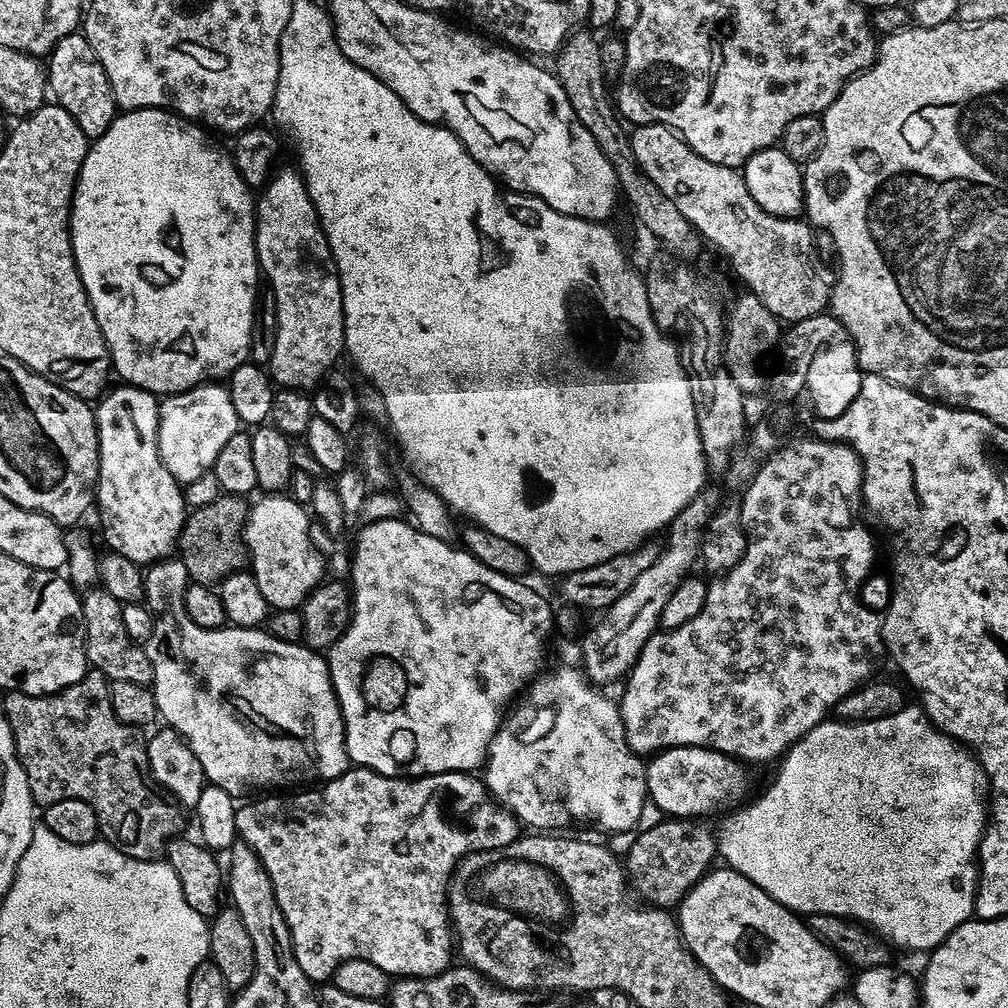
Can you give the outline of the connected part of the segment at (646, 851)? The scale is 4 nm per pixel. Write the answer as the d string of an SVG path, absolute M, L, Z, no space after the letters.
M664 818L660 824L645 832L640 832L635 837L626 855L626 875L631 891L645 905L665 910L675 909L680 899L704 877L705 872L713 867L718 856L718 840L713 829L711 832L704 824L707 823L697 822L692 818Z

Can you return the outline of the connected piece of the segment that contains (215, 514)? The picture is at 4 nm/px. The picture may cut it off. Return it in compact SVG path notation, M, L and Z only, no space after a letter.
M221 494L217 500L210 502L210 506L193 508L187 513L184 530L180 534L178 558L195 583L219 585L231 572L239 572L249 563L248 546L244 542L248 510L245 497Z

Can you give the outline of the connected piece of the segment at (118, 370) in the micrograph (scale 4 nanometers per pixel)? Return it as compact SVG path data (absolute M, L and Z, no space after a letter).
M138 108L125 111L123 114L117 115L116 119L112 121L112 124L106 130L106 134L102 134L98 139L91 141L86 158L82 162L82 170L76 179L76 189L72 195L72 211L68 217L68 230L72 234L72 253L76 259L78 274L82 278L82 286L86 290L88 301L94 310L94 318L102 330L104 344L108 347L108 356L112 360L115 375L117 377L120 375L122 378L121 381L124 384L133 384L136 388L145 388L153 394L185 392L186 389L194 388L198 384L223 381L225 378L231 376L237 366L245 363L249 359L248 347L250 346L250 338L252 337L254 306L256 305L258 285L261 283L259 280L262 280L260 262L256 259L256 205L254 203L254 192L238 174L231 155L225 149L223 152L207 135L211 136L201 125L186 120L183 116L178 116L171 110L165 110L163 108Z

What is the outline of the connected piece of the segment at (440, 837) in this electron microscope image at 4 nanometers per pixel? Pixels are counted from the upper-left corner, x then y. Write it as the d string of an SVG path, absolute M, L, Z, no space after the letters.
M359 766L349 767L348 771L343 772L338 778L321 783L317 792L308 792L312 790L300 790L297 796L284 796L288 794L268 794L265 800L256 800L253 804L241 803L236 810L236 830L239 839L243 843L249 844L254 850L254 854L258 856L262 862L262 866L266 870L266 874L270 878L270 882L274 888L274 898L278 902L278 906L282 910L282 918L286 918L286 926L290 930L290 938L294 946L294 958L298 958L298 966L302 966L302 974L306 974L306 978L313 982L331 981L332 975L336 973L336 967L342 962L353 960L354 958L362 958L366 962L374 962L374 966L378 966L378 970L387 972L389 977L403 978L405 976L437 976L438 973L444 972L453 963L454 960L454 933L450 923L448 914L448 884L452 880L452 871L456 865L470 855L471 852L485 852L486 850L494 850L502 846L510 846L510 842L518 839L522 832L522 825L507 808L501 808L492 798L492 793L484 787L483 779L477 778L475 775L466 772L443 772L442 774L434 774L433 776L418 776L415 778L401 778L398 776L383 776L369 768L361 768Z

